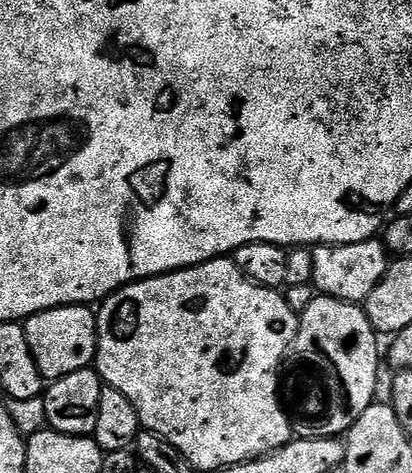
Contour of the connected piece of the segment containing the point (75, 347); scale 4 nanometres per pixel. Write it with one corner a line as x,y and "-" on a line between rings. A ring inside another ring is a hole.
91,306
55,307
23,320
26,341
30,341
30,353
34,353
34,361
38,365
45,380
61,379
70,373
78,373
78,369
92,367
96,362
96,311

